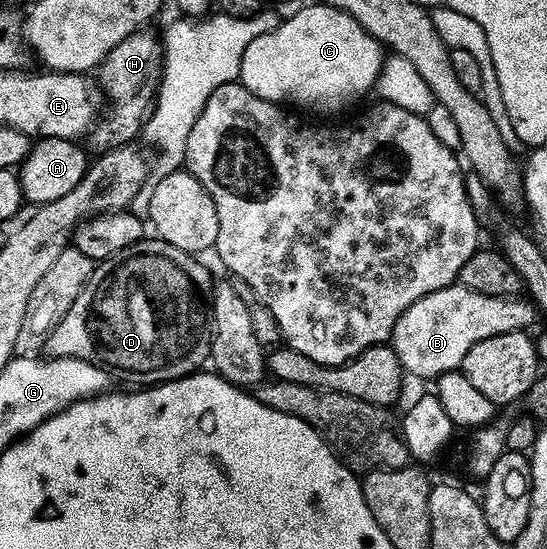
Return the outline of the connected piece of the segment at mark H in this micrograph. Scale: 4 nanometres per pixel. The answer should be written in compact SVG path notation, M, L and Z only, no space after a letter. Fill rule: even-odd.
M141 29L126 37L125 41L120 41L96 69L97 84L102 91L110 93L114 111L107 119L97 120L89 132L88 141L91 141L95 152L103 153L127 146L143 128L163 71L163 42L157 34L155 36L148 30Z

